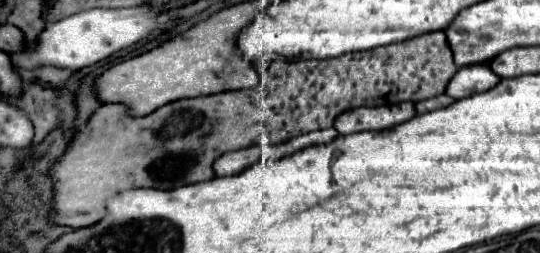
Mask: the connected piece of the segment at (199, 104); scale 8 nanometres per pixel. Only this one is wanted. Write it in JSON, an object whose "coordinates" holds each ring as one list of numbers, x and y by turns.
{"coordinates":[[444,31,426,33,404,43,368,49,362,53,344,53,332,59,277,60,272,63,259,62,255,66,260,76,266,76,266,82,263,81,252,90,180,99,156,109,146,117,134,117,124,107,114,103,102,105,90,117,86,127,74,137,70,151,50,169,50,175,56,177,56,223,70,227,90,227,92,223,98,223,106,215,106,201,120,191,132,189,134,183,136,187,176,189,182,185,210,181,214,179,212,163,220,155,234,149,246,149,250,145,278,145,310,131,328,129,334,125,334,119,340,113,352,107,400,103,410,99,422,101,434,97,446,91,446,85,458,71]]}

